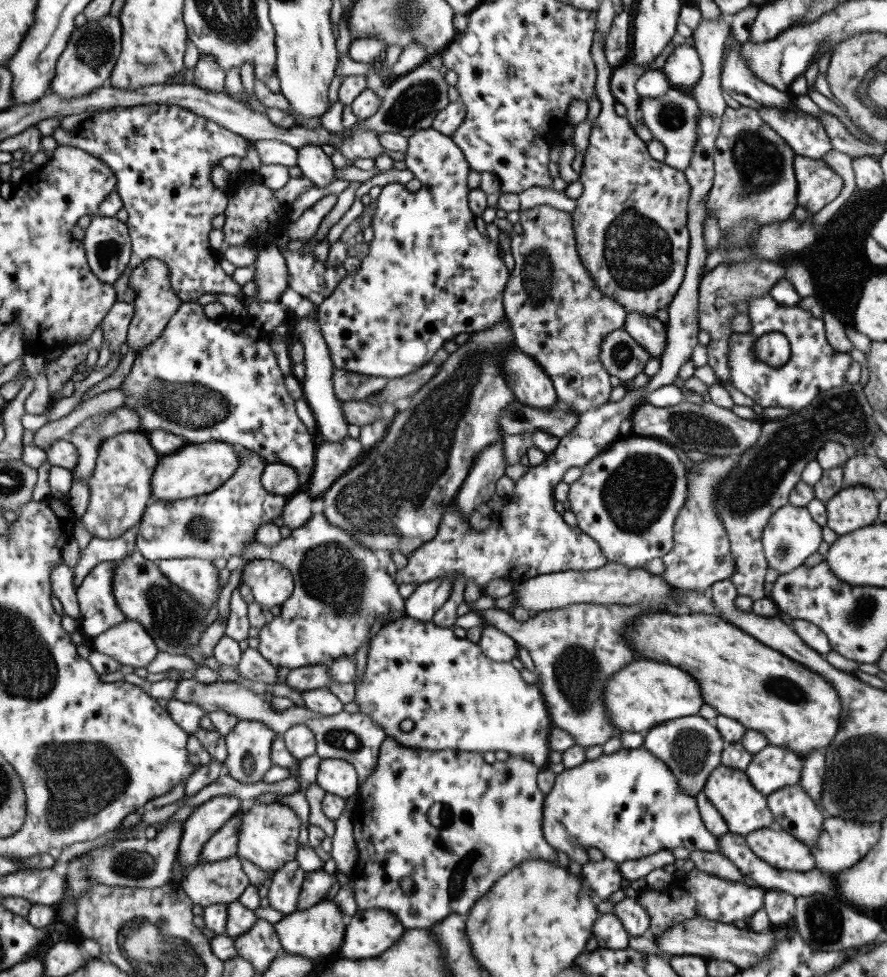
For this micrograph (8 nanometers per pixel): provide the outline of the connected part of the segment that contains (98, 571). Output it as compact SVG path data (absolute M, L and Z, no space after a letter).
M116 561L93 566L76 588L79 632L87 639L125 620L111 594L111 571Z

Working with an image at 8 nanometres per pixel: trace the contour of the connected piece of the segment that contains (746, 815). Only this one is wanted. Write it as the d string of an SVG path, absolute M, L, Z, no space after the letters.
M717 765L707 777L702 793L709 804L723 817L729 833L745 836L759 828L776 828L775 820L766 805L766 796L753 788L744 771Z

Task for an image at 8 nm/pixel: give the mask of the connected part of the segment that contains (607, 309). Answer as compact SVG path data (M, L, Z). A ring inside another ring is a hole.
M540 204L517 210L521 234L510 236L514 260L502 293L504 316L511 326L513 343L539 363L551 379L556 398L579 414L607 403L611 384L599 361L603 336L621 329L625 309L596 288L574 249L571 213Z

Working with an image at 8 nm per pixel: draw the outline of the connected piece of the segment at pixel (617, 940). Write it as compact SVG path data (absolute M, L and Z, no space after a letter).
M613 913L600 914L591 931L598 948L619 950L628 946L629 933Z

